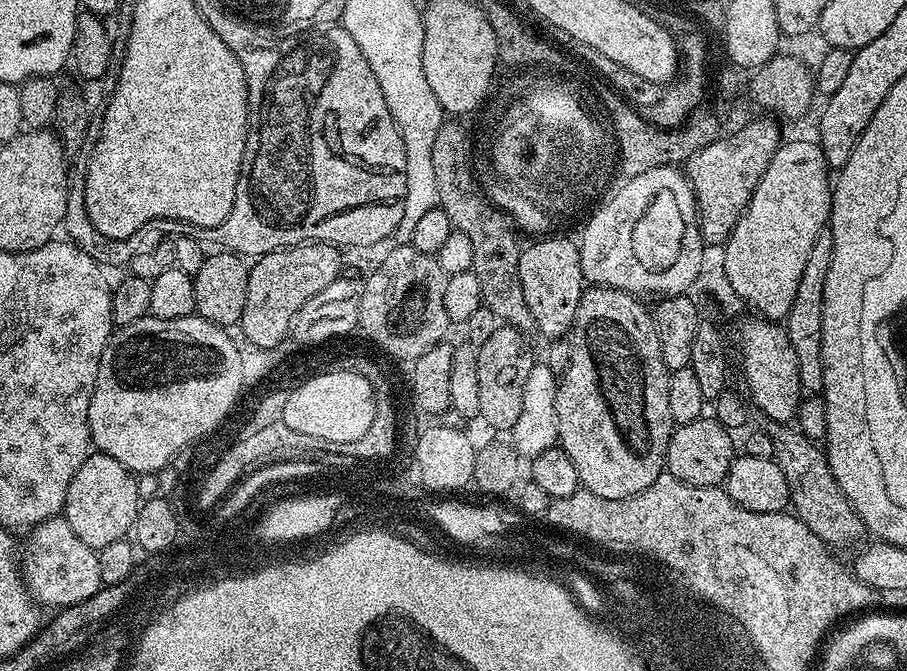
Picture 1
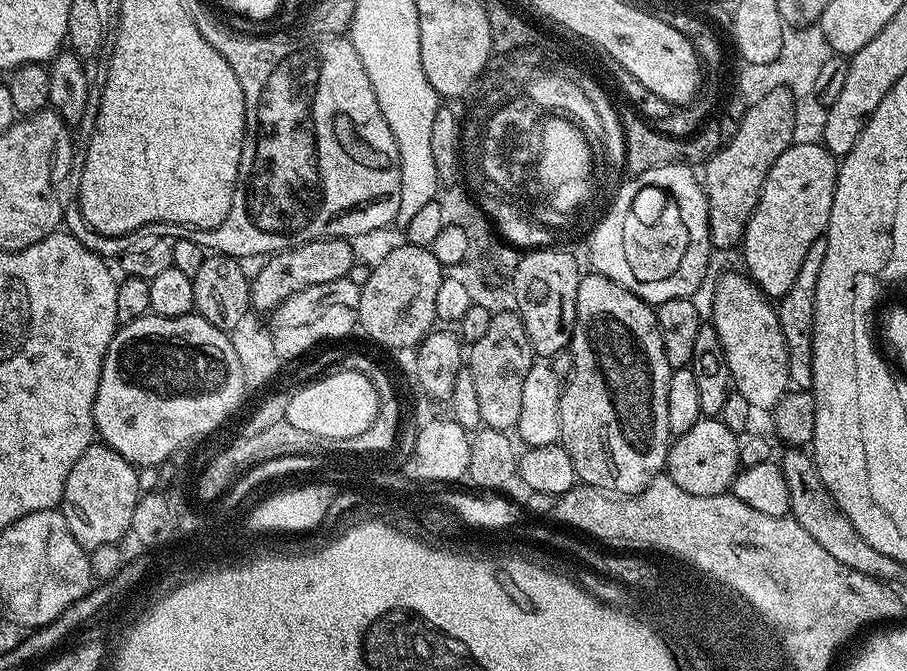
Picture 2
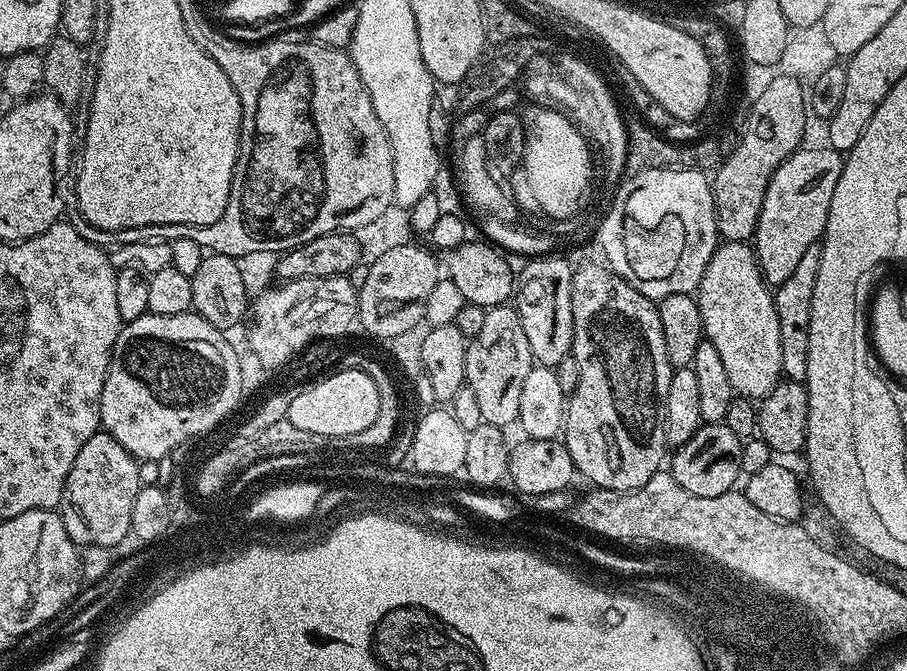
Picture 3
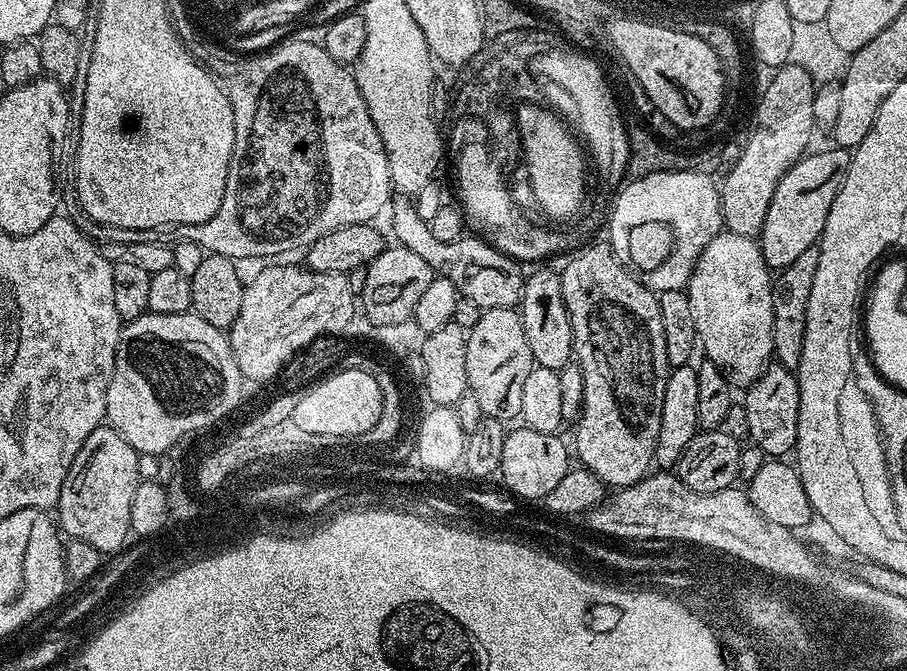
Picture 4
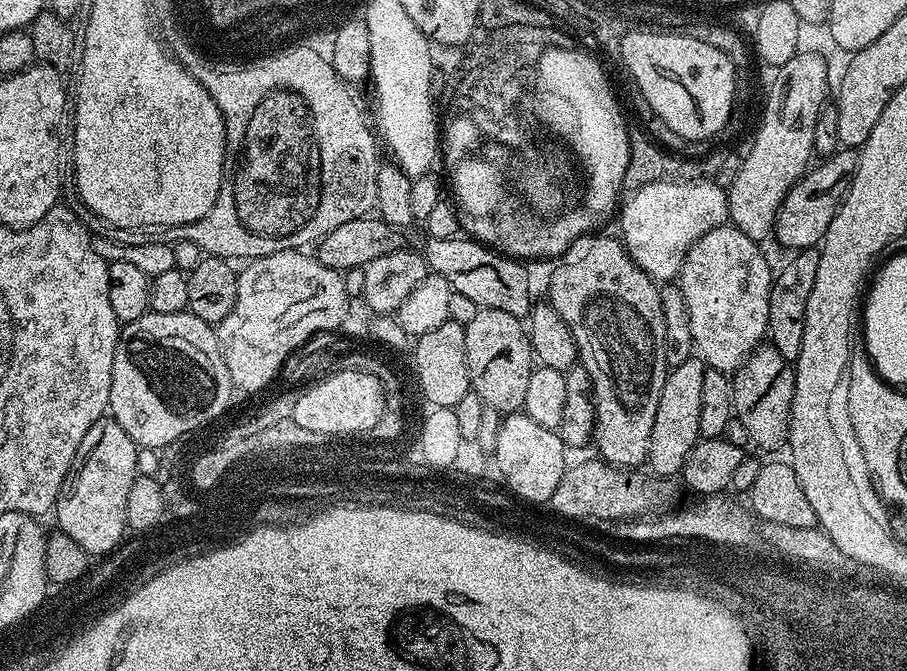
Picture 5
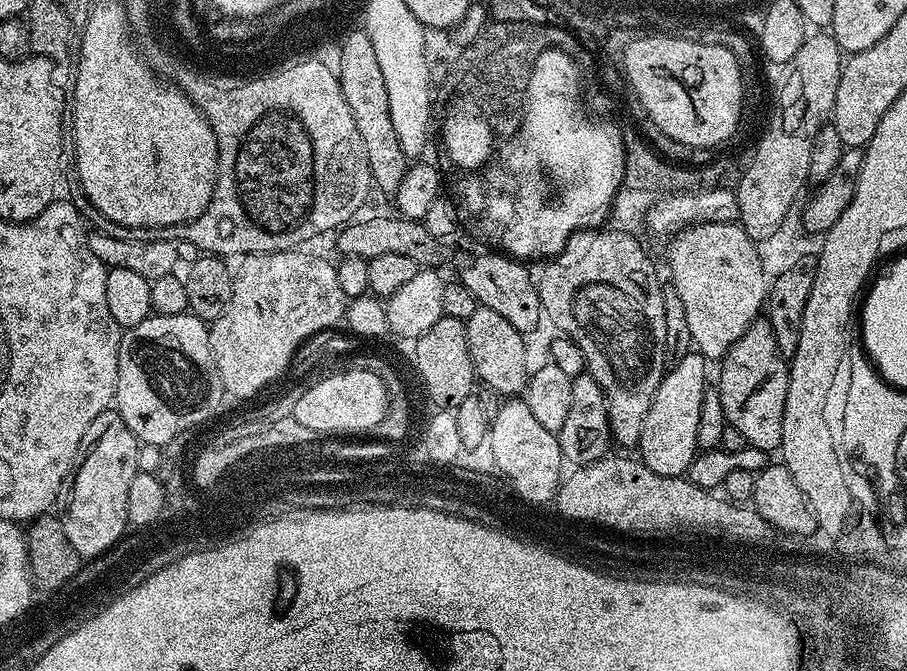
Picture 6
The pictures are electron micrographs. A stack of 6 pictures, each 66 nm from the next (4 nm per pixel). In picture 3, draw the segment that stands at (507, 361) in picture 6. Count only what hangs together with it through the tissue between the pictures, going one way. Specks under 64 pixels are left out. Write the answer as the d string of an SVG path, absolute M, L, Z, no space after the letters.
M498 304L488 309L484 325L474 339L469 340L466 350L466 374L464 383L474 390L478 398L478 410L482 410L482 421L500 429L518 421L518 405L522 394L522 385L526 383L526 374L534 366L530 341L522 330L522 318L515 307Z

